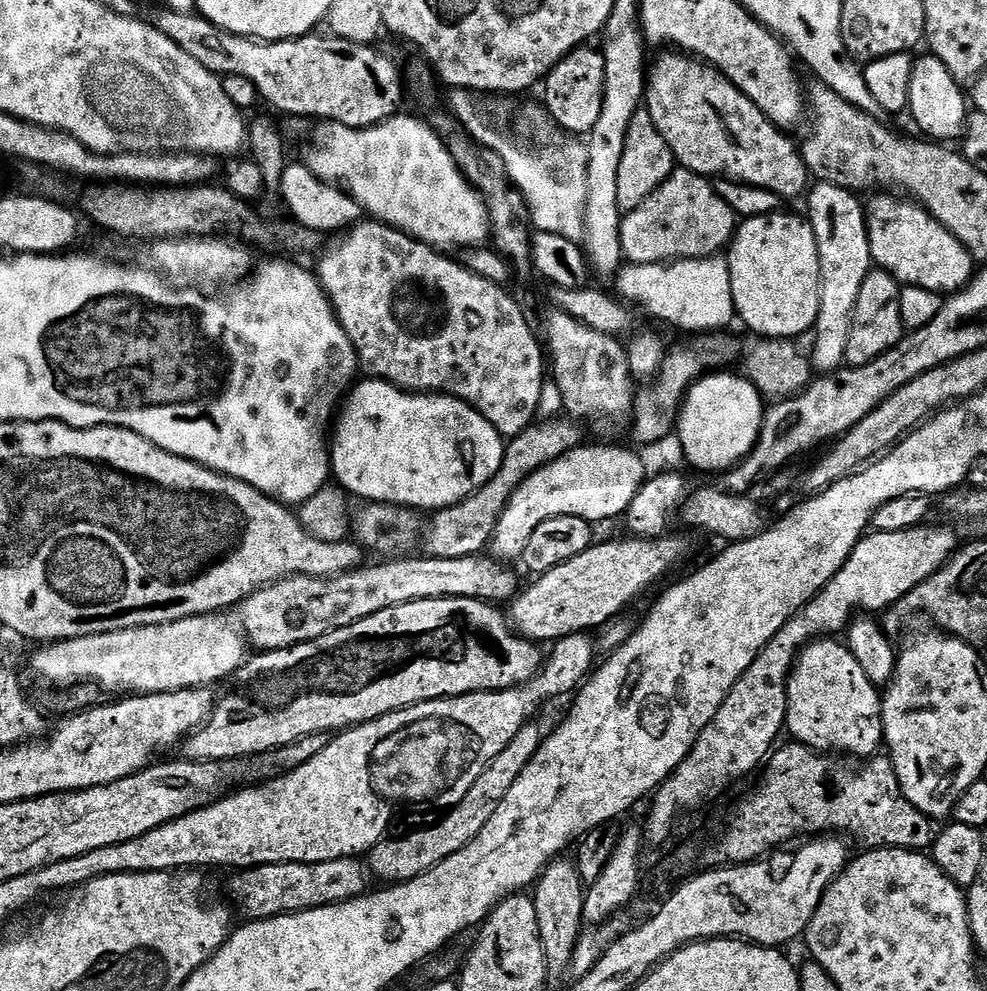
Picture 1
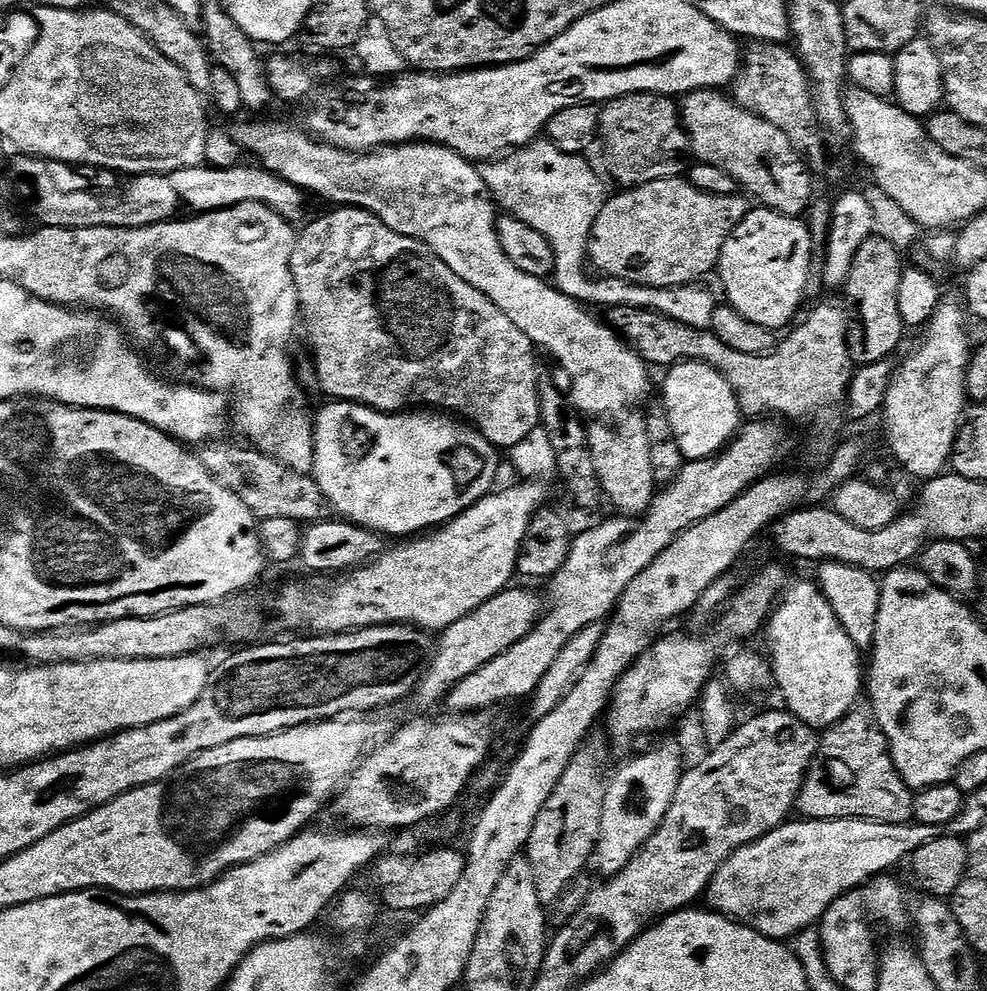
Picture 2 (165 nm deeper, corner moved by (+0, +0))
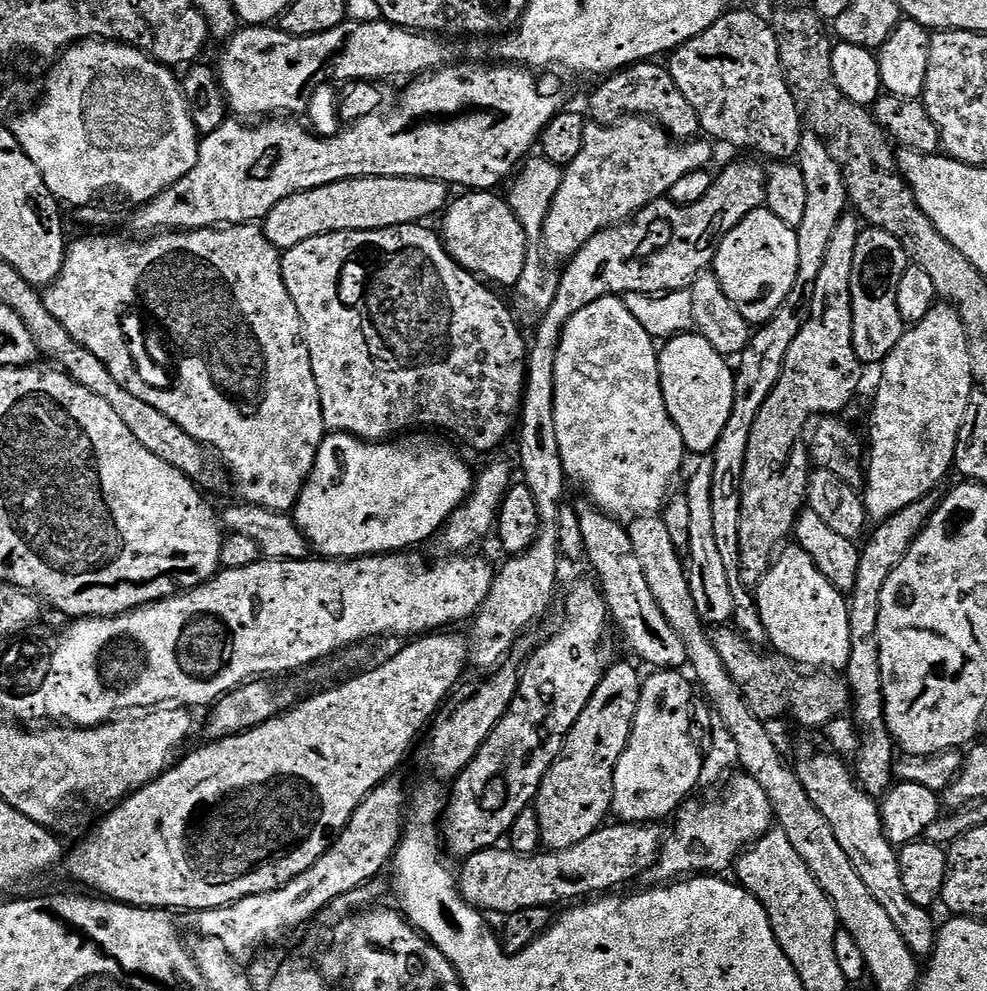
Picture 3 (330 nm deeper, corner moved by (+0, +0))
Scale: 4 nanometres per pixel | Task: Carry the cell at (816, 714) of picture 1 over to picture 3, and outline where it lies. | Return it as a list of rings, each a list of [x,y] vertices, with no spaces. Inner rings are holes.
[[[799,546],[791,547],[785,547],[773,559],[767,574],[754,588],[762,626],[766,626],[768,644],[776,647],[773,649],[779,655],[812,670],[847,669],[850,618],[845,593],[827,580],[806,550]]]

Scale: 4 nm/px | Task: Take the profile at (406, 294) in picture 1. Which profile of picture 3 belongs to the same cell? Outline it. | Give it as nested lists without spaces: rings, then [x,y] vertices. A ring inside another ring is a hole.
[[[423,223],[403,224],[369,232],[331,232],[318,238],[306,238],[298,246],[287,249],[280,257],[282,278],[304,327],[304,341],[310,354],[310,366],[314,370],[314,382],[318,382],[318,398],[322,406],[325,429],[332,432],[348,432],[360,440],[387,442],[397,434],[409,430],[441,428],[469,444],[476,452],[492,452],[508,435],[513,435],[518,424],[520,404],[524,400],[526,375],[526,336],[520,333],[512,312],[491,292],[493,289],[481,277],[468,272],[444,247],[444,241]]]

